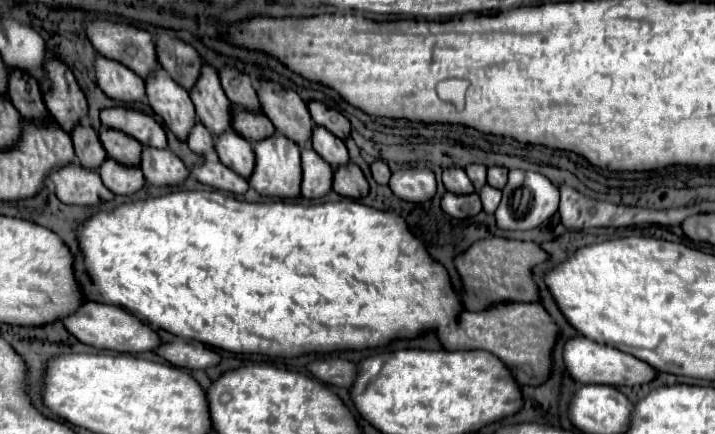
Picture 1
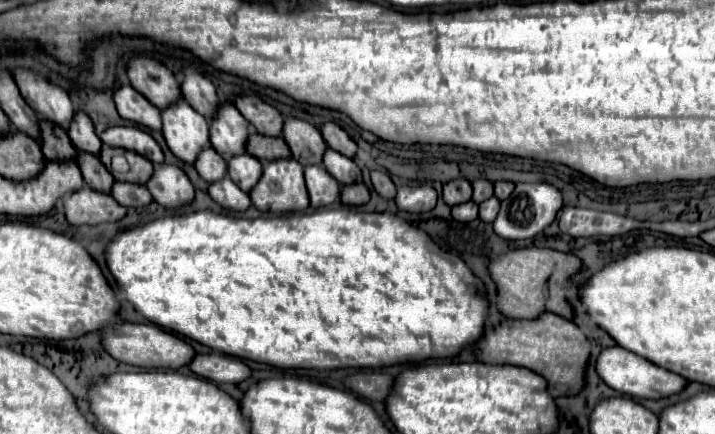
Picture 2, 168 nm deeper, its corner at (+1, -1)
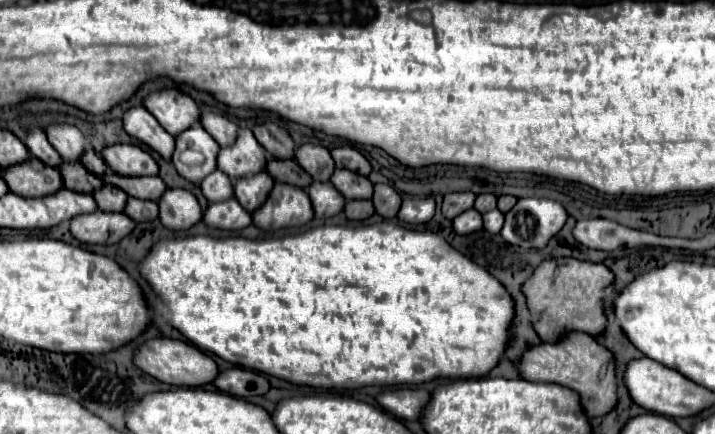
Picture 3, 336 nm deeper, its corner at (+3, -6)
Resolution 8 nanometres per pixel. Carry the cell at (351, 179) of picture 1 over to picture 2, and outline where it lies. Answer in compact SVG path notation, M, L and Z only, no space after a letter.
M362 183L346 185L346 187L342 187L340 199L344 205L364 205L370 201L370 193L368 193L366 185L362 185Z

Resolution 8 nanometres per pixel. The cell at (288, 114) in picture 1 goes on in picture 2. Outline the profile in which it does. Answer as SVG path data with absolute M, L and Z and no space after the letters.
M288 119L284 123L282 137L292 151L292 157L300 161L300 165L322 165L328 145L314 125L300 119Z

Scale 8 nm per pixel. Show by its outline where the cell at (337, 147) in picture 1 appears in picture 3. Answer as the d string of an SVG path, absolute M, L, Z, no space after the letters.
M336 168L330 182L336 186L336 190L340 190L340 194L346 200L362 200L362 198L372 198L372 182L362 176L356 174L352 170L344 170L344 168Z

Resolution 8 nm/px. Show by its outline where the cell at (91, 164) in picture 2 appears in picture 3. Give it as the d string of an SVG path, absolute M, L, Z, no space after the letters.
M104 184L100 190L94 190L92 196L98 204L98 210L104 210L104 212L122 212L126 198L128 198L128 194L124 194L124 190L110 186L110 184Z

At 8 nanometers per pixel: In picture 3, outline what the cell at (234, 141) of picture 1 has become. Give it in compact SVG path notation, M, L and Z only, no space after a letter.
M258 172L236 180L234 196L248 212L254 212L266 200L272 186L274 186L274 178L268 172Z

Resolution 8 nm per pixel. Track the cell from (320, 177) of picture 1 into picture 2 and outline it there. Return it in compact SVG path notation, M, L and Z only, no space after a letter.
M310 165L304 169L306 175L306 187L310 195L310 205L314 209L326 207L334 203L340 195L340 183L330 177L330 173L322 165Z

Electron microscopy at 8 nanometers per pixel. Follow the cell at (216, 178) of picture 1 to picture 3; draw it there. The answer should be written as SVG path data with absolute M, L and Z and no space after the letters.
M228 198L224 202L212 202L204 212L204 222L212 228L240 230L246 228L252 222L252 218L240 206L240 202L236 202L236 198Z

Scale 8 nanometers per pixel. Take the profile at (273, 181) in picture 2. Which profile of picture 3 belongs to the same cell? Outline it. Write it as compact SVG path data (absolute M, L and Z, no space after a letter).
M274 182L266 202L252 214L252 222L262 230L278 230L288 226L302 226L312 216L314 210L306 190Z

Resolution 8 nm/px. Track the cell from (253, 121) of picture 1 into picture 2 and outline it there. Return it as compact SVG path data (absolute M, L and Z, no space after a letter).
M250 135L246 151L254 155L260 161L276 161L276 159L288 159L292 157L288 145L284 139L274 137L262 137L262 135Z

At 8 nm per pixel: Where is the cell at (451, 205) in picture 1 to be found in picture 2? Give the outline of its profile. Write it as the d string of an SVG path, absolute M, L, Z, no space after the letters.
M468 201L468 203L462 203L462 205L456 205L452 207L452 217L460 223L470 223L478 217L478 205L474 201Z

